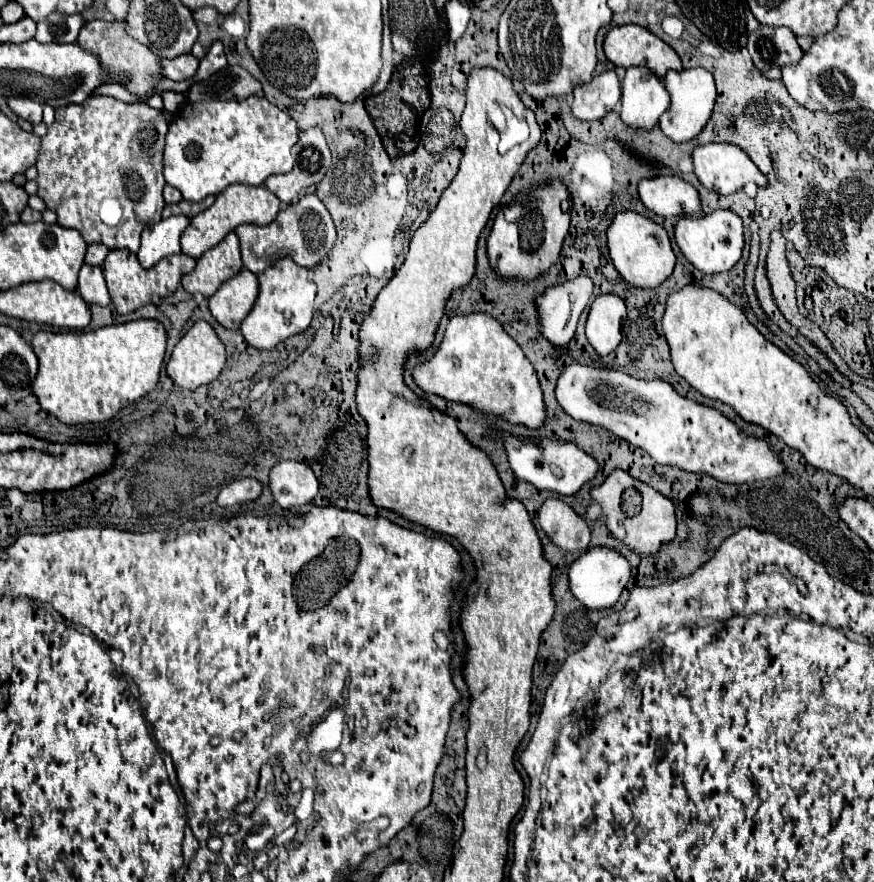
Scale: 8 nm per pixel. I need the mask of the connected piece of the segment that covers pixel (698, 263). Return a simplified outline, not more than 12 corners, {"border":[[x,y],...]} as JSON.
{"border":[[730,210],[676,222],[676,244],[704,274],[742,258],[742,220]]}

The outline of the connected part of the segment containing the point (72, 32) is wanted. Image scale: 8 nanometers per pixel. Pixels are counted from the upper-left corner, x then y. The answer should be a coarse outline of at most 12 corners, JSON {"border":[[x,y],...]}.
{"border":[[52,14],[38,22],[38,42],[76,42],[86,20]]}

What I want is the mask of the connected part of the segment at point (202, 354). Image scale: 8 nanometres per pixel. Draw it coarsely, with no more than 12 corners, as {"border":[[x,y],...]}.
{"border":[[200,320],[176,344],[166,372],[196,390],[218,380],[226,348]]}

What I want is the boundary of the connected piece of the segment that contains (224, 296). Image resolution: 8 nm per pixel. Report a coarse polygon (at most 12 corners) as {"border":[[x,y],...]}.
{"border":[[242,268],[210,296],[210,312],[236,330],[254,308],[258,276]]}

